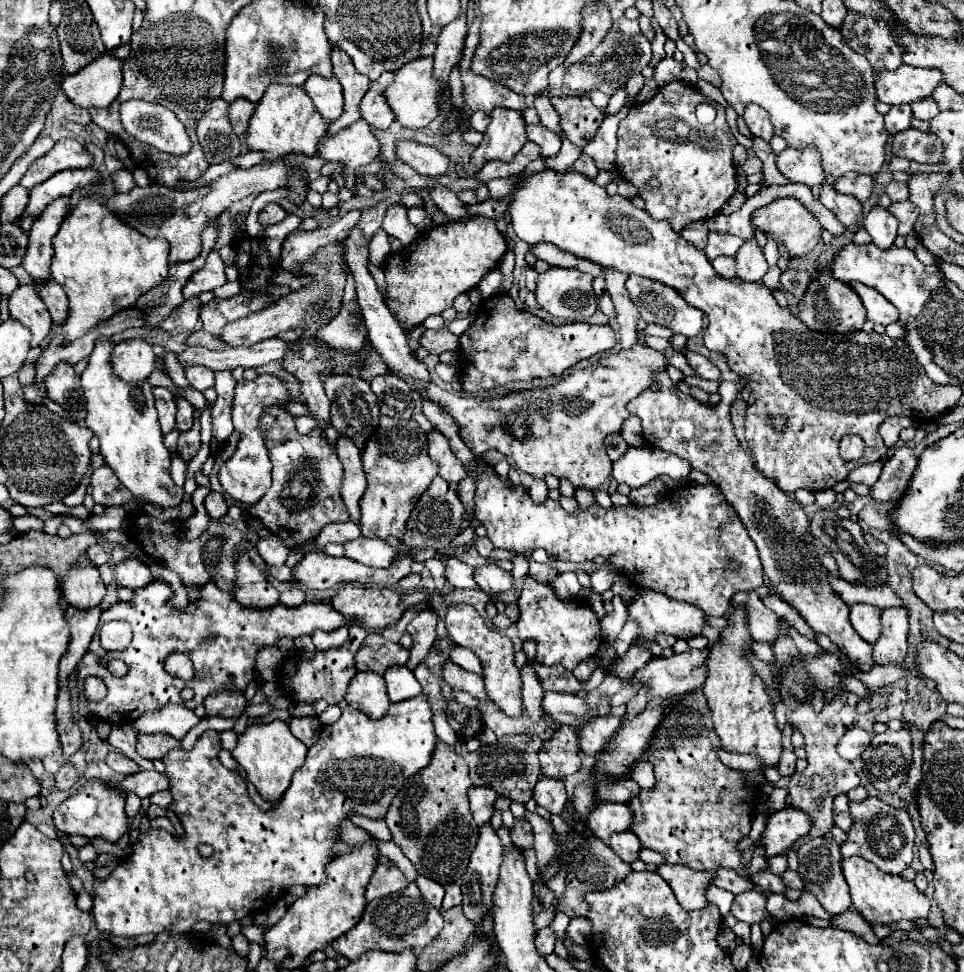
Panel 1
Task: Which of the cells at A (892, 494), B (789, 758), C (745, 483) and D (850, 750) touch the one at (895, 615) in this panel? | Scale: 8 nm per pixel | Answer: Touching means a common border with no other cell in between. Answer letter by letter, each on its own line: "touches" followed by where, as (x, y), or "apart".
A: apart
B: apart
C: touches (872, 654)
D: apart

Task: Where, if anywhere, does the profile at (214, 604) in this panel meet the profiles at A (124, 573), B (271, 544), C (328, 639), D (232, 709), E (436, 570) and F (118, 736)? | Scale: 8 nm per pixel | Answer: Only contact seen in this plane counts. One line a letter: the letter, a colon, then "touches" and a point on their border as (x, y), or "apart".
A: touches (144, 587)
B: apart
C: touches (329, 631)
D: touches (221, 692)
E: apart
F: touches (121, 723)

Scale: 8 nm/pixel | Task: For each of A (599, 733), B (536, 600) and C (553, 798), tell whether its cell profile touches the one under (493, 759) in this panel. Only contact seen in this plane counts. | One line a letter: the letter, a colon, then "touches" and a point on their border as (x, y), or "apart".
A: apart
B: apart
C: touches (535, 786)

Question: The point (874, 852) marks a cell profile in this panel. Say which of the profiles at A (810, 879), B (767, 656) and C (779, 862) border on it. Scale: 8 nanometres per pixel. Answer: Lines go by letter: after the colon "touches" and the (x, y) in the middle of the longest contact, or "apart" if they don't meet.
A: touches (840, 851)
B: apart
C: apart

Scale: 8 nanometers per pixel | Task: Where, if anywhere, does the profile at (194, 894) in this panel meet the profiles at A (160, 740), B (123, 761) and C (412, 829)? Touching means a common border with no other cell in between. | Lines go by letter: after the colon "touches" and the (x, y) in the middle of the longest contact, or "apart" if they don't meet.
A: touches (169, 751)
B: apart
C: touches (409, 778)

